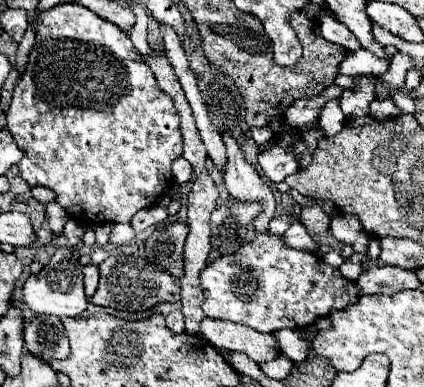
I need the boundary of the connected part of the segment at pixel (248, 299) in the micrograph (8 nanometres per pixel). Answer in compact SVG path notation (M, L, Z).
M257 234L237 254L211 262L199 278L205 294L205 316L239 322L257 332L275 332L281 328L303 330L333 308L345 308L359 298L355 282L343 278L339 270L311 252L289 248L283 238L273 234Z

